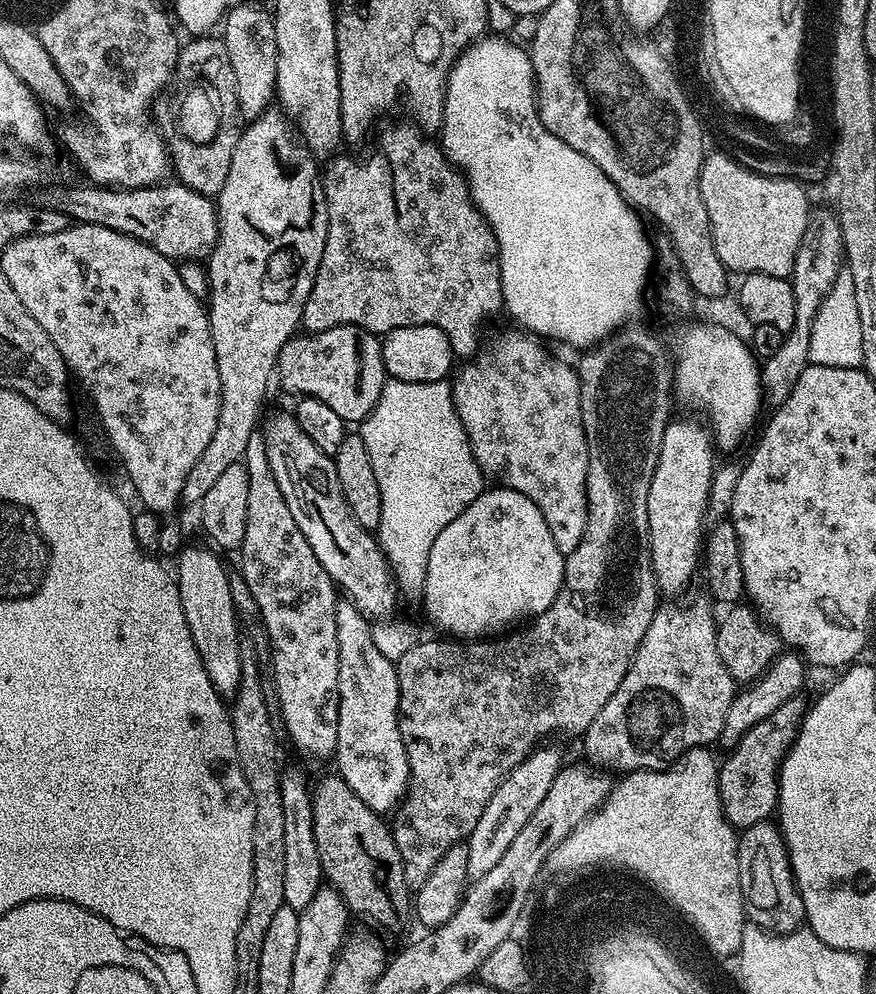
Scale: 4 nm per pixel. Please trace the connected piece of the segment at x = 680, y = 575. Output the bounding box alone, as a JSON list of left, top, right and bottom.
[646,419,714,598]

